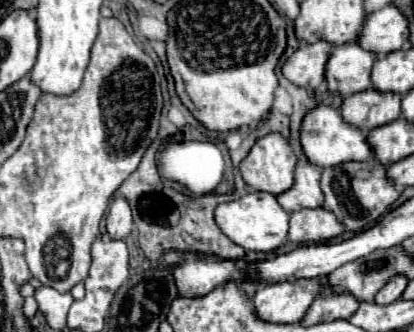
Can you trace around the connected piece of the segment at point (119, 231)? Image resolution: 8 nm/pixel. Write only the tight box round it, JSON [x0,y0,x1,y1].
[106,198,132,240]

